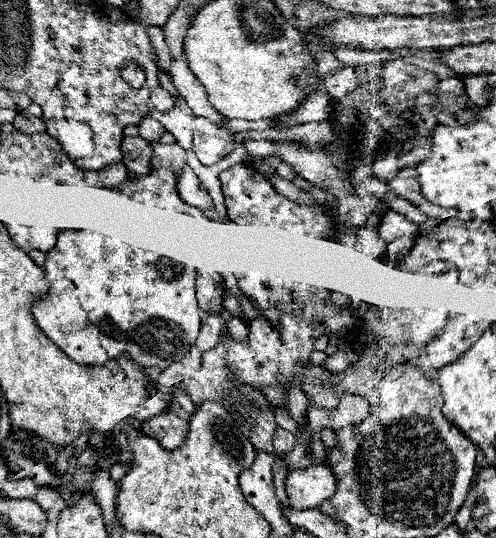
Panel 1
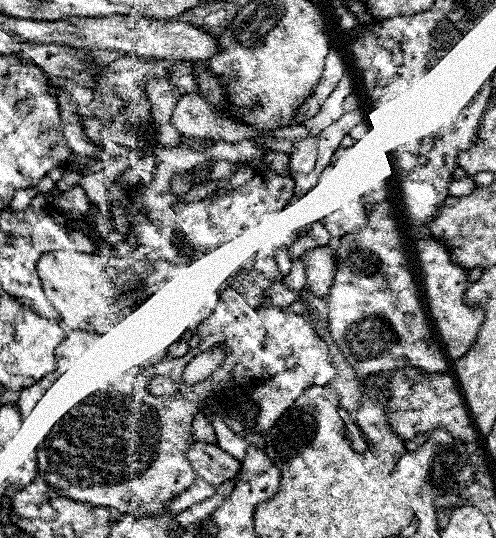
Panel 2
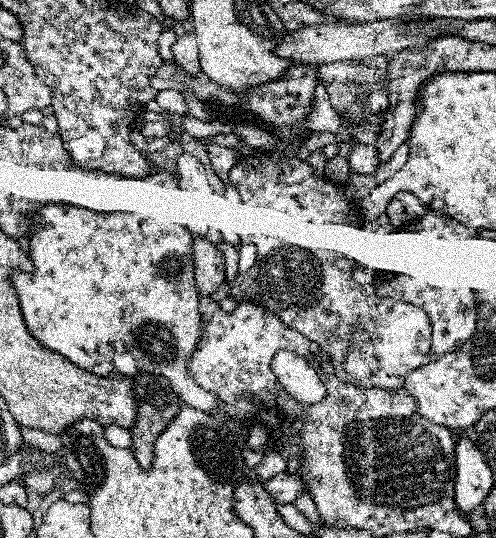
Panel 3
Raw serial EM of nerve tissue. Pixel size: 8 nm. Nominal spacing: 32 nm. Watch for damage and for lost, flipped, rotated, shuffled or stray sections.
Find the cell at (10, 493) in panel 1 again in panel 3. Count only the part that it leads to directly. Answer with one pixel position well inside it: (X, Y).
(16, 494)

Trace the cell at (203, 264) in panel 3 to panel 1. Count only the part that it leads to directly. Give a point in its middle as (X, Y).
(211, 286)

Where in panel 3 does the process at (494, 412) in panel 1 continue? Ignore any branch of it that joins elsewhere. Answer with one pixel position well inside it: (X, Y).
(456, 390)

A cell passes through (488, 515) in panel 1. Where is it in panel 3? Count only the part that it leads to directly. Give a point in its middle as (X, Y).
(475, 479)

